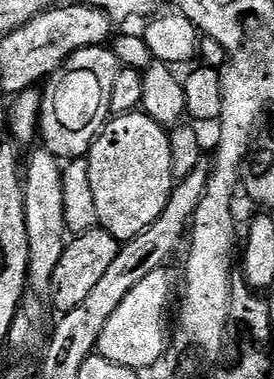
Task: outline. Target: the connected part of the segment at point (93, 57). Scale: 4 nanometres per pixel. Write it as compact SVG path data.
M105 45L86 46L45 79L40 90L42 108L38 112L38 129L41 145L48 153L59 160L85 159L94 137L111 117L112 84L119 69L120 63L113 49Z

